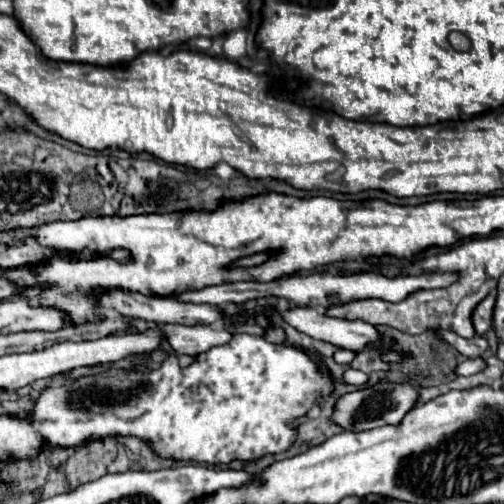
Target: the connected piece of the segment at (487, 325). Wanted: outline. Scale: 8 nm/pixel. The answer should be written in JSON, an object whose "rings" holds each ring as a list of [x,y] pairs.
{"rings":[[[490,292],[474,310],[472,322],[478,334],[486,334],[492,328],[492,312],[494,312],[494,302],[496,302],[496,292]]]}

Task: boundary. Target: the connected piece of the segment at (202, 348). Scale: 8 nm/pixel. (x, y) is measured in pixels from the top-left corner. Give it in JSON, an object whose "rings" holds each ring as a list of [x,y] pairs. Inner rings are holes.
{"rings":[[[162,324],[162,336],[170,342],[176,354],[198,356],[214,346],[226,344],[232,334],[228,330],[214,330],[208,326],[184,326],[184,324]]]}

